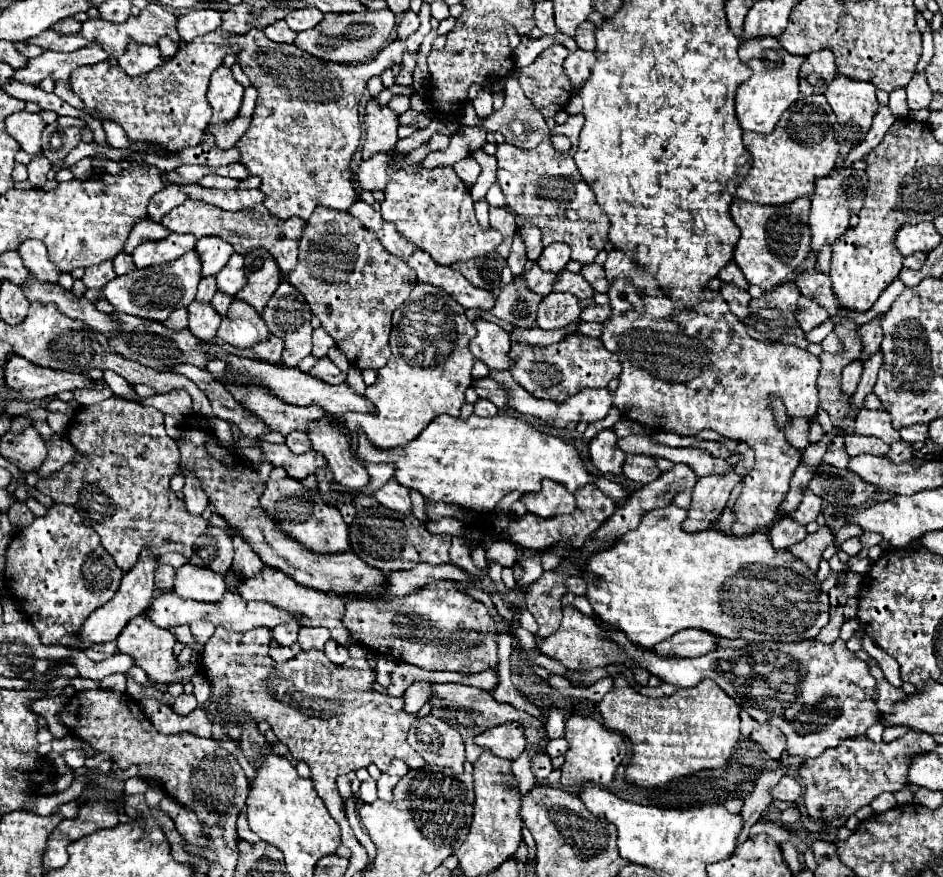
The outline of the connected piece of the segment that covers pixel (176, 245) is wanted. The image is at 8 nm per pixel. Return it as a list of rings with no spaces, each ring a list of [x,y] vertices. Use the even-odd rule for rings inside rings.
[[[168,234],[164,240],[158,240],[158,242],[142,242],[134,250],[132,258],[136,268],[164,264],[194,250],[196,242],[198,240],[194,240],[192,234]]]

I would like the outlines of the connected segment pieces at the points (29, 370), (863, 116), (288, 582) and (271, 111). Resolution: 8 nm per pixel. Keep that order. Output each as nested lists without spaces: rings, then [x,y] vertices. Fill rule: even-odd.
[[[12,356],[12,360],[6,362],[6,386],[18,392],[22,400],[42,400],[64,390],[90,388],[92,384],[94,382],[84,374],[34,366],[22,356]]]
[[[838,74],[828,90],[826,90],[826,100],[830,104],[830,108],[836,114],[836,126],[834,126],[834,138],[840,144],[840,156],[848,156],[848,152],[858,146],[858,142],[862,142],[862,138],[866,136],[866,132],[872,126],[872,118],[878,112],[878,100],[876,100],[876,86],[872,82],[862,82],[862,80],[854,80],[848,76]]]
[[[262,568],[258,574],[254,574],[252,578],[246,578],[240,582],[238,592],[244,600],[254,600],[254,602],[270,602],[272,606],[278,606],[282,610],[288,610],[292,614],[302,614],[304,624],[306,626],[322,626],[328,628],[332,634],[332,640],[340,642],[342,646],[356,646],[358,642],[344,630],[341,620],[345,613],[345,598],[340,598],[338,594],[326,594],[326,592],[318,592],[306,586],[296,584],[288,574],[284,574],[282,570],[274,570],[274,568]]]
[[[422,4],[418,16],[420,16],[418,32],[414,32],[404,40],[398,38],[390,42],[386,48],[382,48],[376,54],[376,58],[364,64],[348,64],[348,66],[322,62],[320,58],[306,54],[294,44],[272,42],[270,38],[264,36],[262,30],[250,30],[248,34],[228,38],[232,44],[238,44],[242,48],[242,52],[238,54],[240,66],[260,96],[260,106],[254,108],[248,130],[236,142],[236,148],[240,150],[238,162],[248,170],[250,176],[258,176],[262,180],[260,190],[266,194],[264,206],[268,208],[270,216],[278,220],[286,220],[292,216],[300,220],[308,220],[318,204],[334,210],[348,210],[358,200],[350,162],[360,146],[360,136],[362,136],[360,118],[358,118],[358,104],[362,100],[362,90],[366,88],[372,76],[382,76],[384,70],[390,70],[394,64],[402,64],[402,56],[406,52],[412,54],[420,48],[420,42],[432,30],[430,6]]]

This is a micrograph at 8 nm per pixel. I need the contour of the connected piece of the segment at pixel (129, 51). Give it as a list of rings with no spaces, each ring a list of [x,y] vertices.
[[[130,42],[130,46],[126,46],[126,52],[118,56],[116,62],[124,68],[126,74],[138,76],[154,70],[164,60],[158,46],[136,46],[134,42]]]

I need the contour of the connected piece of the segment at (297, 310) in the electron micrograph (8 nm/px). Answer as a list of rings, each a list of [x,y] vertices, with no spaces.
[[[284,280],[284,282],[276,288],[276,292],[272,294],[270,302],[266,304],[266,308],[264,308],[264,312],[262,312],[262,318],[264,318],[264,322],[268,324],[270,332],[272,332],[274,336],[280,336],[280,338],[286,342],[284,352],[282,352],[284,364],[290,366],[290,368],[298,366],[298,362],[300,362],[302,358],[306,358],[306,356],[310,354],[310,350],[312,350],[312,326],[310,326],[312,312],[310,312],[310,308],[308,308],[308,302],[304,300],[304,296],[302,296],[288,280]]]

